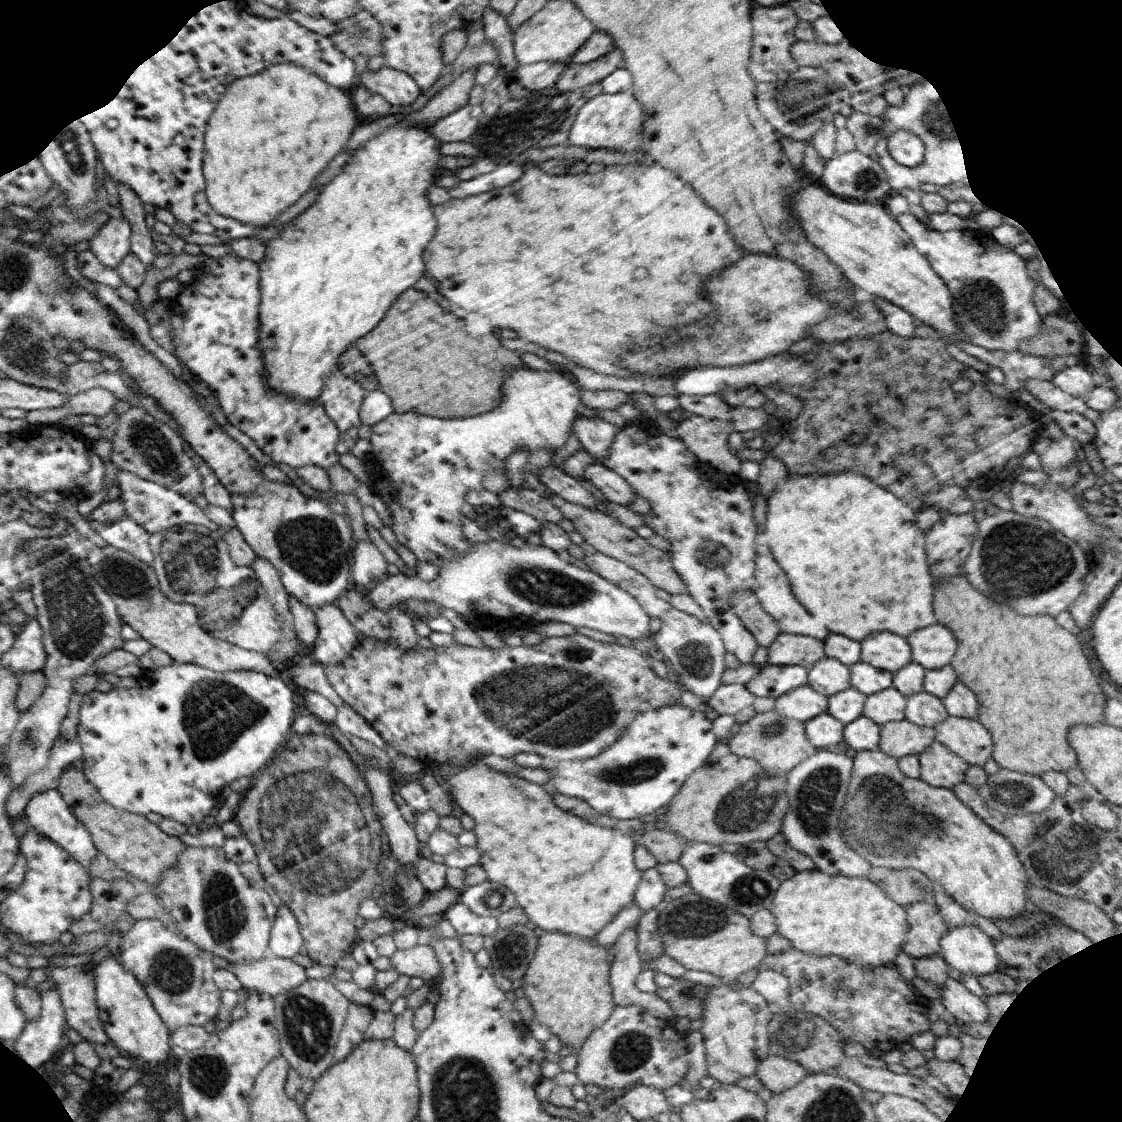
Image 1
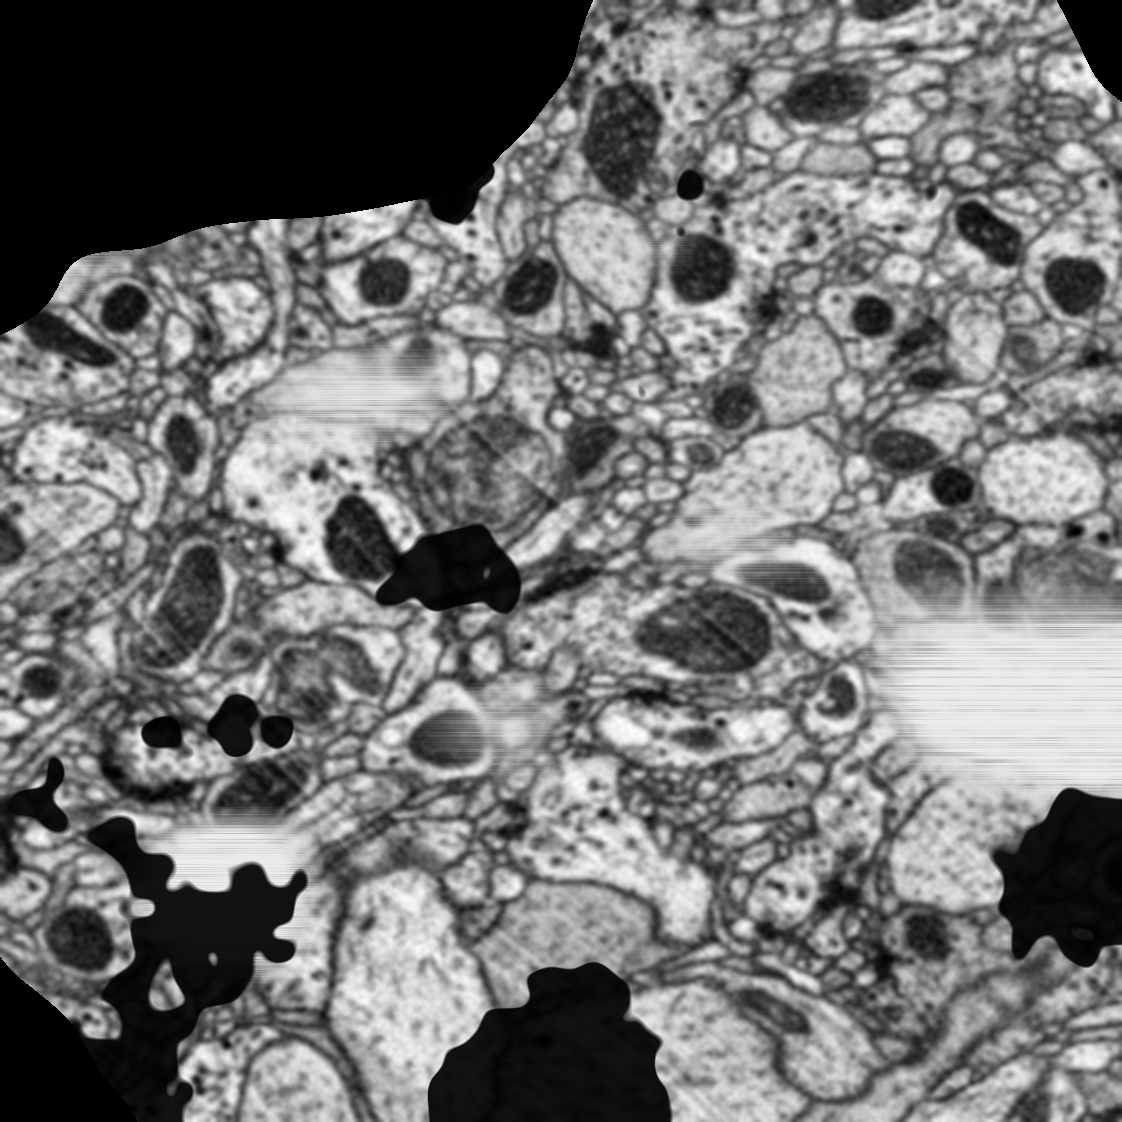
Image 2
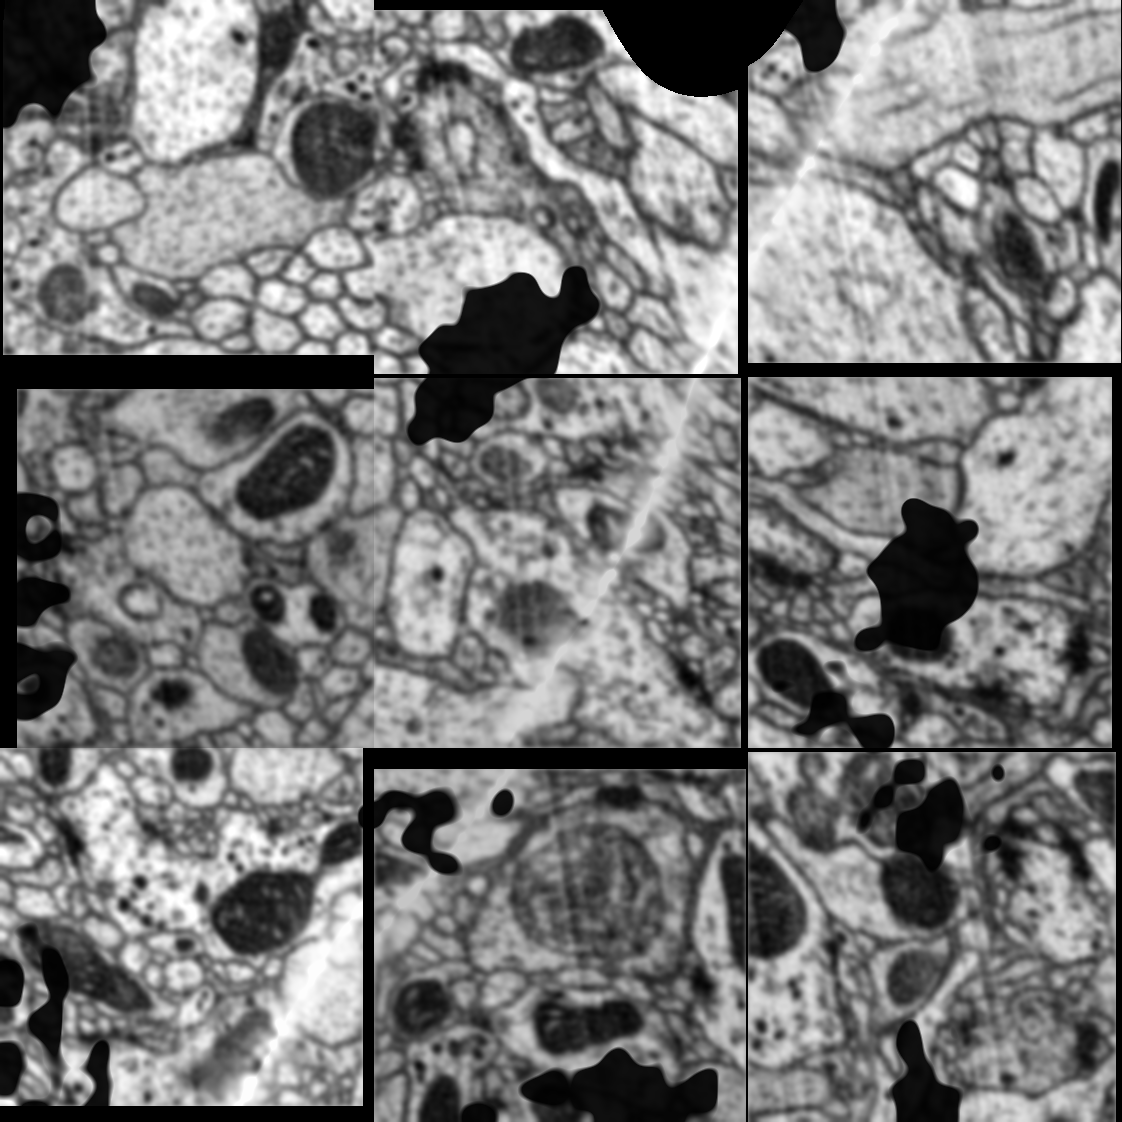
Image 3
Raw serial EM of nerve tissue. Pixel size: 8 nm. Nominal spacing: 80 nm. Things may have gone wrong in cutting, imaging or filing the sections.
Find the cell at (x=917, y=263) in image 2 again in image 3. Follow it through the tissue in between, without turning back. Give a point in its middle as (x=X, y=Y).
(x=150, y=793)

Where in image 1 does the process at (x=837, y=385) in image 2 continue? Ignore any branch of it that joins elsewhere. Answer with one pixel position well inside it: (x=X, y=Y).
(x=626, y=966)

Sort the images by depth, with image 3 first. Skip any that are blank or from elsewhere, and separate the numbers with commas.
3, 1, 2

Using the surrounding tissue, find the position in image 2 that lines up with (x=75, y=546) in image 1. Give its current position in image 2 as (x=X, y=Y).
(x=179, y=668)

